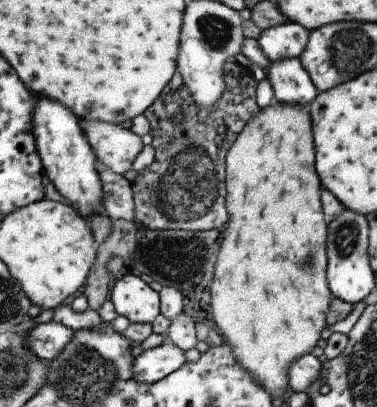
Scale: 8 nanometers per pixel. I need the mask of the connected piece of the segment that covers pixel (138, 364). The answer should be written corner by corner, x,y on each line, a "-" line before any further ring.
169,339
156,348
148,348
136,356
130,368
130,376
138,384
158,382
184,364
184,351
176,348

